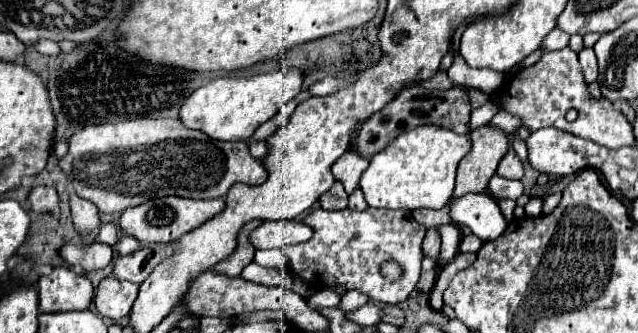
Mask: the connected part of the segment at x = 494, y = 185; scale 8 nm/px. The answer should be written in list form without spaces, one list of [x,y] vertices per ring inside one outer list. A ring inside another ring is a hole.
[[[493,175],[489,181],[489,187],[487,187],[487,193],[491,197],[495,197],[497,201],[499,199],[517,199],[523,193],[523,183]]]

